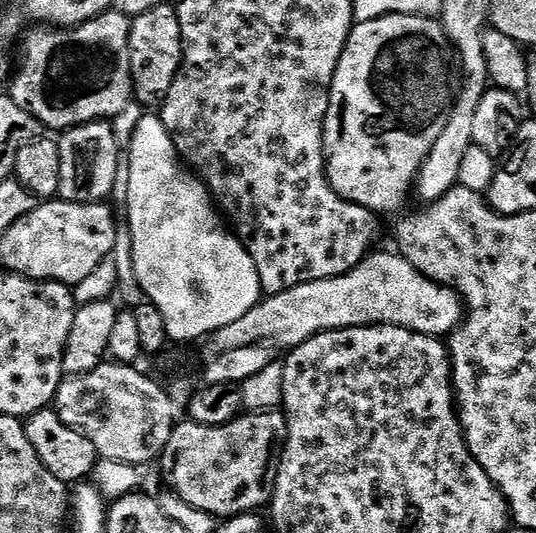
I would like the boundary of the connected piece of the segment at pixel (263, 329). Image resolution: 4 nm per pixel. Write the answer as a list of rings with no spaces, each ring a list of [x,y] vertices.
[[[374,250],[355,268],[348,270],[342,276],[324,278],[316,282],[304,282],[300,286],[292,286],[292,290],[284,290],[280,294],[266,296],[259,300],[256,306],[252,306],[252,310],[248,310],[248,314],[244,314],[244,318],[236,318],[232,326],[224,326],[214,333],[213,351],[215,353],[227,352],[240,346],[252,346],[263,342],[269,342],[271,345],[279,344],[283,350],[289,350],[308,342],[308,338],[321,332],[331,332],[341,328],[363,328],[369,324],[391,324],[425,336],[446,338],[462,323],[463,315],[464,305],[457,292],[420,274],[420,270],[416,270],[416,266],[412,266],[412,262],[405,260],[397,251],[377,252]]]

